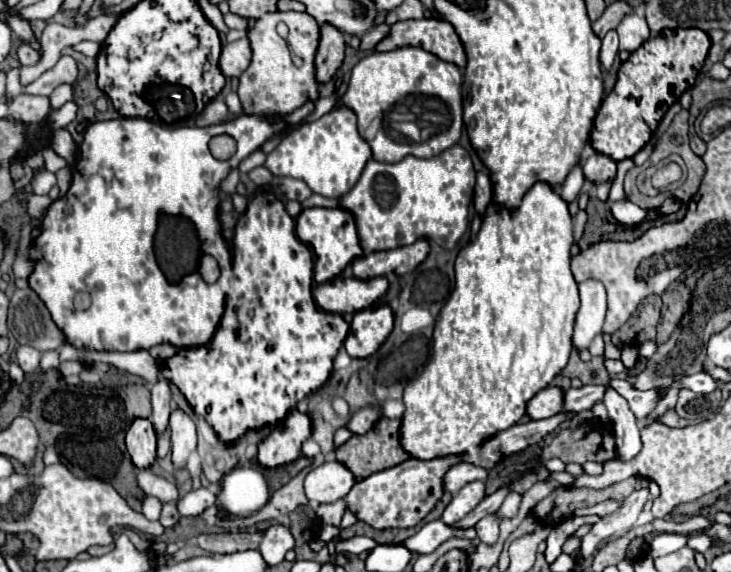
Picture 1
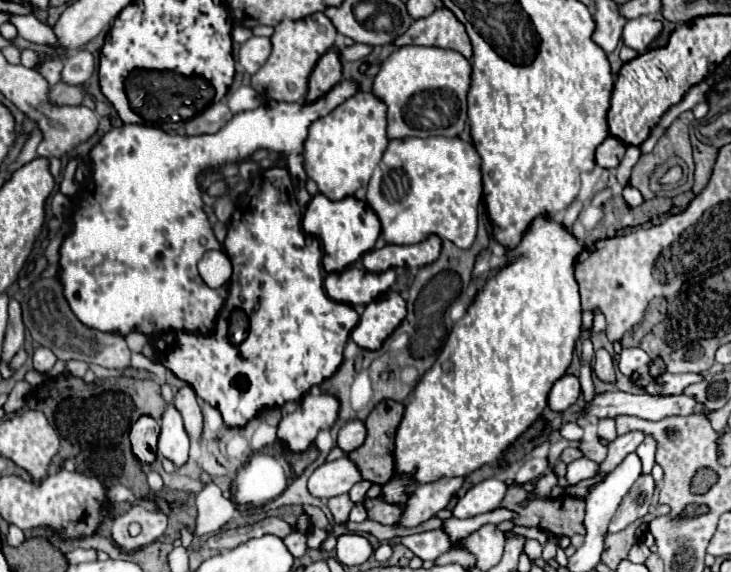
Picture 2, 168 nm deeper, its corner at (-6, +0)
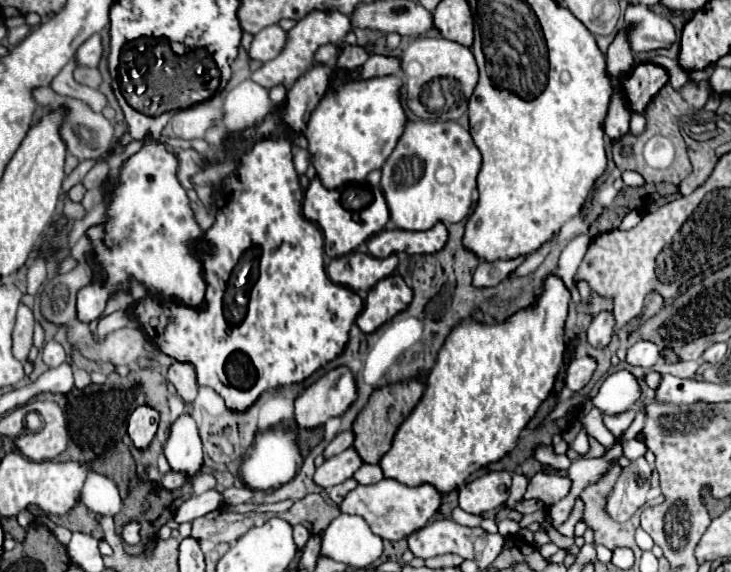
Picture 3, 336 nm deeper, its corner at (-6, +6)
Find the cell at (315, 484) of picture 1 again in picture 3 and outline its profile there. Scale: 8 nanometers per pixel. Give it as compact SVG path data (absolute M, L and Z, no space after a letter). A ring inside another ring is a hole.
M350 447L350 449L342 451L340 455L324 461L322 467L316 469L314 481L316 481L316 485L330 489L332 485L338 485L338 483L350 479L360 469L360 465L362 465L360 455L356 453L354 447Z

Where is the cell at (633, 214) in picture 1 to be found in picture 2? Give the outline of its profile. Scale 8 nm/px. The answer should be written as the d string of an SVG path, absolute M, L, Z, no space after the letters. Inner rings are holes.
M626 185L624 189L622 189L622 197L624 197L624 201L630 205L630 207L638 207L638 205L642 205L642 195L640 195L640 191L636 191L632 185Z

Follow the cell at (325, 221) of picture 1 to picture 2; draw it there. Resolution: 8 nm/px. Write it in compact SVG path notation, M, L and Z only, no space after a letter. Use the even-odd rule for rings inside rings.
M320 193L314 195L312 201L308 203L308 209L302 219L302 227L306 233L316 235L322 241L322 247L324 247L322 265L326 273L336 273L356 263L364 253L368 253L374 247L380 235L380 221L364 201L358 201L356 197L330 201Z

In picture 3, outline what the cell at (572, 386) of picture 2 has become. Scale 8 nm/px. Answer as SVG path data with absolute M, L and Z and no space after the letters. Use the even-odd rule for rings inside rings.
M590 355L574 357L566 369L566 387L572 391L580 391L592 377L596 369L596 359Z

